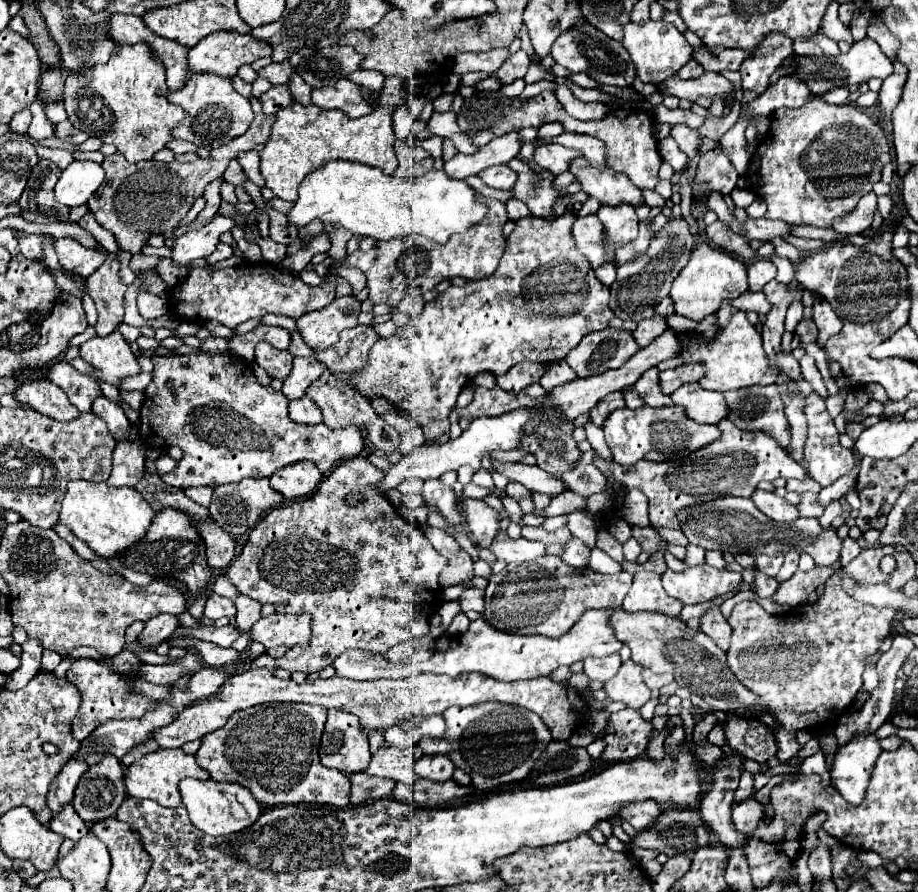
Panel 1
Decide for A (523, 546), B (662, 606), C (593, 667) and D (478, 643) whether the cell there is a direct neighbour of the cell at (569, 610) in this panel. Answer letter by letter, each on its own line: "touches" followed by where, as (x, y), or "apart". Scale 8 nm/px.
A: touches (527, 562)
B: touches (628, 591)
C: apart
D: touches (510, 632)

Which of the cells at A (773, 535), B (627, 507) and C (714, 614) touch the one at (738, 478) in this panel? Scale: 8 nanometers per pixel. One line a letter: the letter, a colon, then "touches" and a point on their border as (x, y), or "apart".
A: touches (707, 502)
B: touches (647, 502)
C: apart

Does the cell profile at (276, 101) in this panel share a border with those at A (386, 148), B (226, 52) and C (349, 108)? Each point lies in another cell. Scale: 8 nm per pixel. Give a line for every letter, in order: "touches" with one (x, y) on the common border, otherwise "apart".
A: touches (284, 107)
B: apart
C: apart

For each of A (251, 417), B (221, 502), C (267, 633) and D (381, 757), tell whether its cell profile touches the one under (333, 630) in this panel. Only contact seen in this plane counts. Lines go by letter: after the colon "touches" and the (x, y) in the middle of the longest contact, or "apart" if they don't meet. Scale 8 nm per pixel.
A: touches (340, 462)
B: touches (265, 514)
C: touches (310, 625)
D: apart

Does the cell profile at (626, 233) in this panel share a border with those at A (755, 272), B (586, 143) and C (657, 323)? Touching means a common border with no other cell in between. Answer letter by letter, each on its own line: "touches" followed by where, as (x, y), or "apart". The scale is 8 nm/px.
A: apart
B: apart
C: apart

